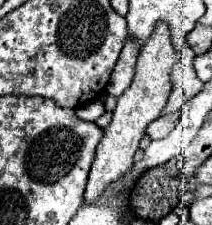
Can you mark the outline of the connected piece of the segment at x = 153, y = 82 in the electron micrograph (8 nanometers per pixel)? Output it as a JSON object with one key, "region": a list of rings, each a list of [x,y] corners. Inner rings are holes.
{"region":[[[159,25],[155,29],[155,33],[151,35],[151,39],[139,51],[133,83],[119,97],[117,107],[113,111],[113,121],[105,129],[105,137],[97,145],[97,157],[95,157],[93,167],[89,171],[89,183],[87,183],[87,191],[85,191],[87,201],[93,201],[97,195],[101,195],[101,191],[111,181],[123,177],[131,169],[133,155],[135,155],[135,151],[139,147],[141,137],[145,135],[145,127],[155,117],[159,117],[159,113],[163,111],[163,107],[167,103],[167,97],[169,97],[169,93],[173,89],[173,85],[171,85],[171,69],[173,69],[175,61],[177,61],[177,57],[175,57],[175,49],[173,49],[169,29],[165,25]]]}

